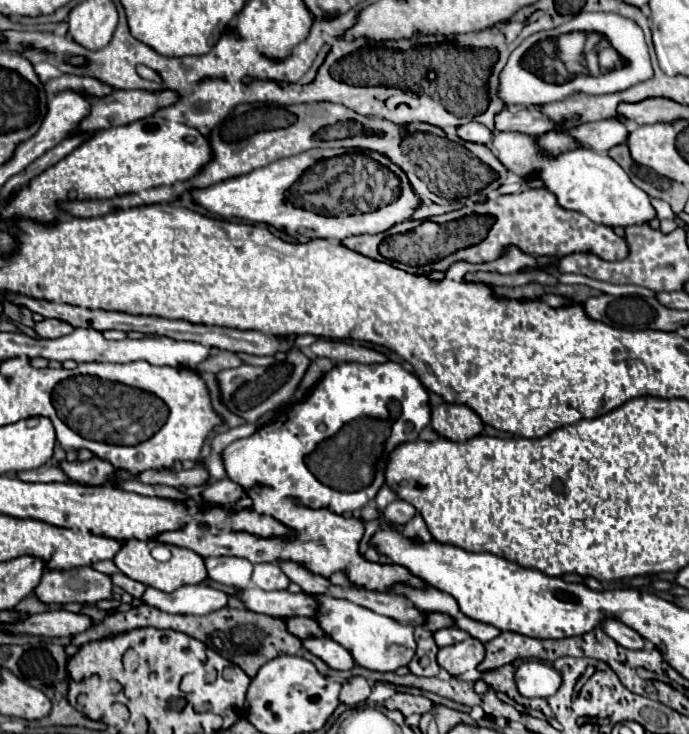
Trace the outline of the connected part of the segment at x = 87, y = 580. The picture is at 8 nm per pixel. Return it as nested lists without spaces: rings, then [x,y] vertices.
[[[73,568],[67,572],[51,570],[43,574],[39,586],[35,588],[35,596],[45,604],[93,604],[97,600],[111,598],[111,594],[111,576],[97,572],[95,568]]]

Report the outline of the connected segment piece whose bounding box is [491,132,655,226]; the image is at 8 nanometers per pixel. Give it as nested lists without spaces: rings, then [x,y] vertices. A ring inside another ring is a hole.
[[[495,132],[491,146],[497,160],[523,182],[529,180],[529,176],[537,176],[543,186],[553,192],[561,208],[581,212],[597,224],[631,226],[655,218],[649,196],[629,180],[625,170],[611,156],[601,156],[591,148],[575,148],[561,152],[561,156],[549,156],[541,150],[535,136],[523,132]]]

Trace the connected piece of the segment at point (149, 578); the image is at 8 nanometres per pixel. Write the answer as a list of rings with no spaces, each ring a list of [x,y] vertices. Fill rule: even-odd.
[[[127,540],[113,560],[115,560],[117,568],[125,576],[129,576],[129,578],[133,578],[137,582],[143,582],[143,584],[147,584],[151,588],[163,590],[163,592],[173,592],[173,590],[177,590],[183,584],[199,584],[199,582],[203,582],[207,578],[205,560],[199,554],[195,554],[193,550],[179,548],[179,546],[169,546],[171,558],[167,562],[157,562],[151,556],[151,550],[155,546],[157,546],[155,540],[145,540],[145,542],[141,542],[141,540]]]

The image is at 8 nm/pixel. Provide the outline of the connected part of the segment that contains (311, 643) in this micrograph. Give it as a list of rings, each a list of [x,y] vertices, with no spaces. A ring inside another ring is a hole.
[[[329,636],[307,638],[307,640],[303,640],[303,644],[307,650],[311,650],[315,656],[319,656],[329,668],[351,670],[355,666],[353,654],[347,648],[343,648],[341,644],[337,644],[335,640],[331,640]]]

